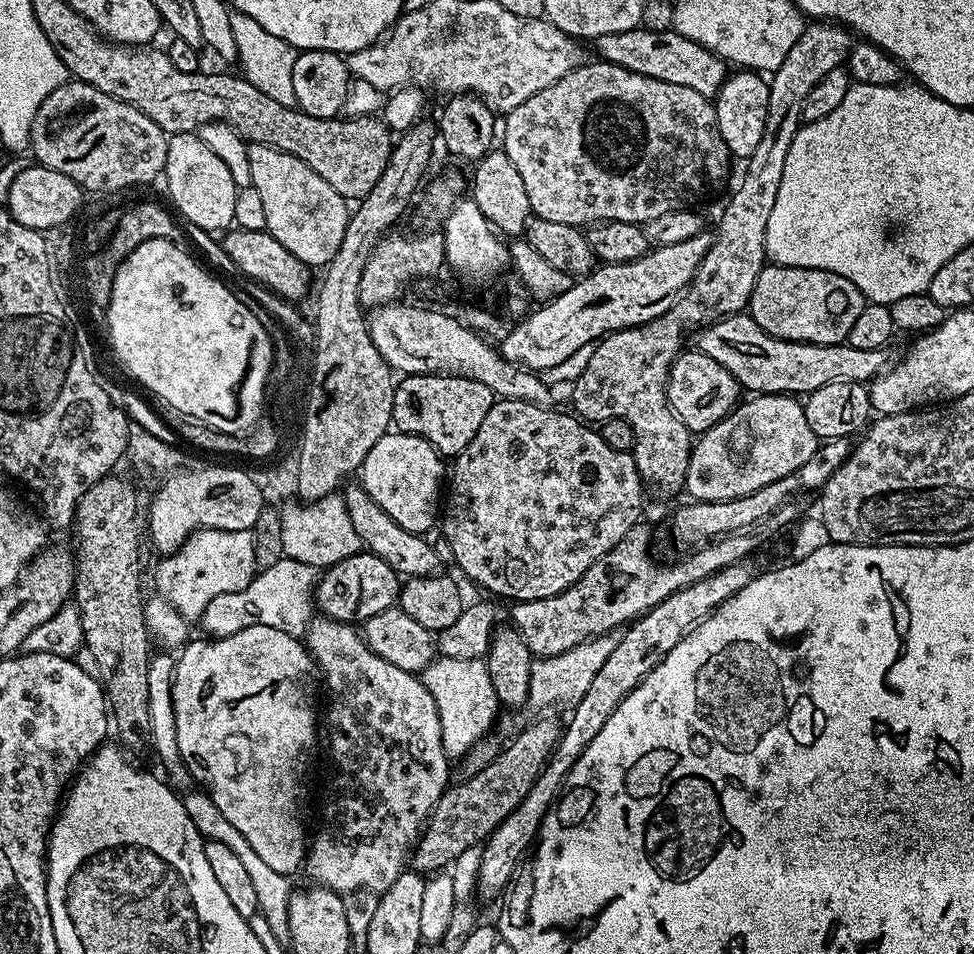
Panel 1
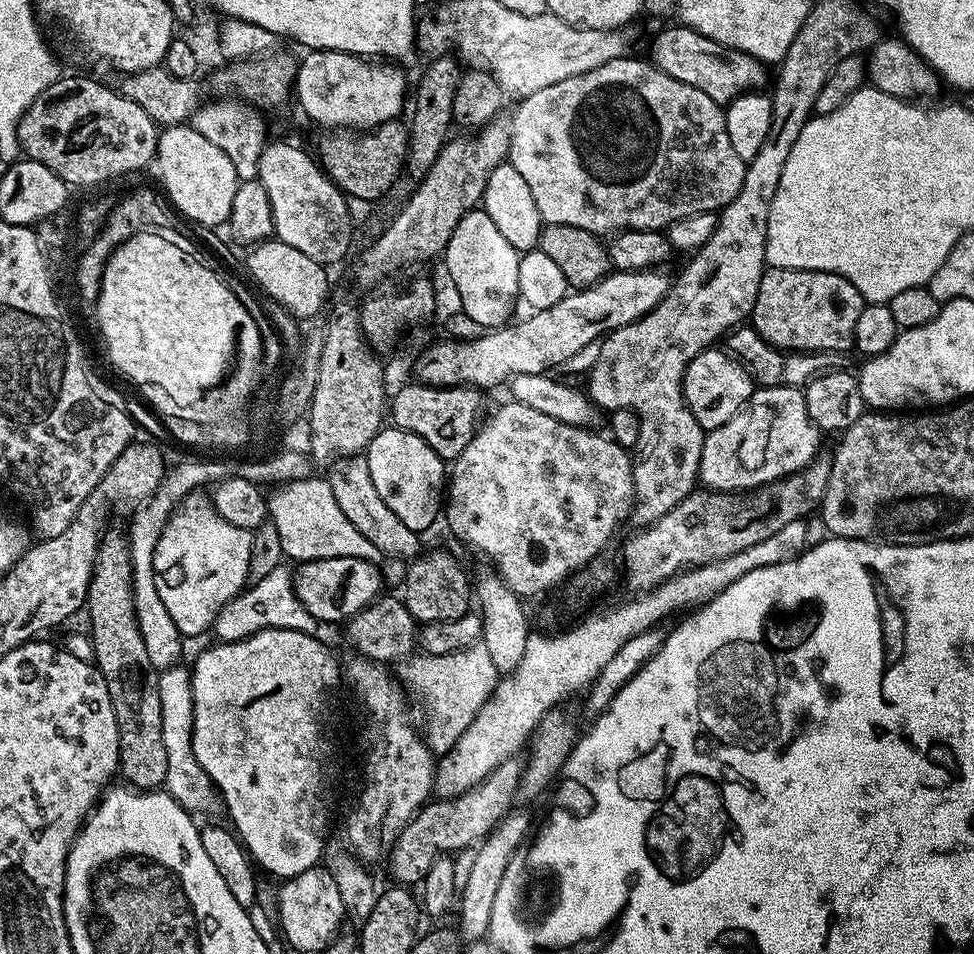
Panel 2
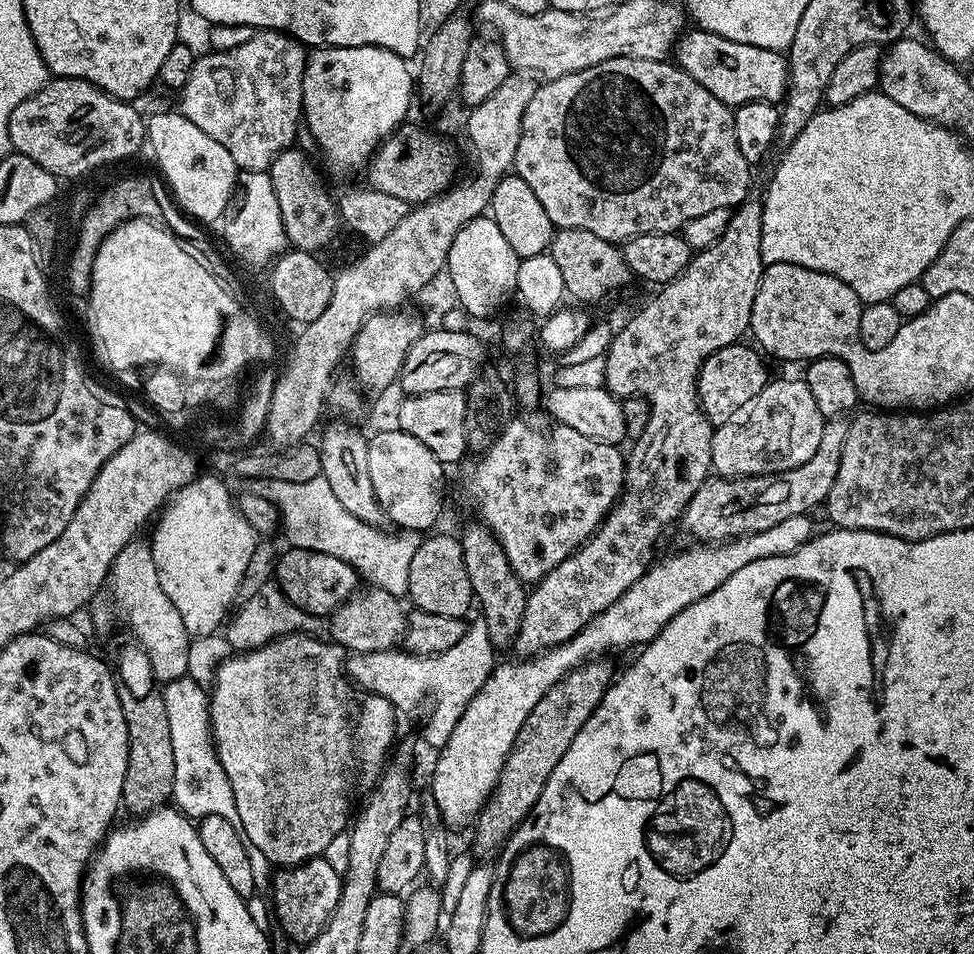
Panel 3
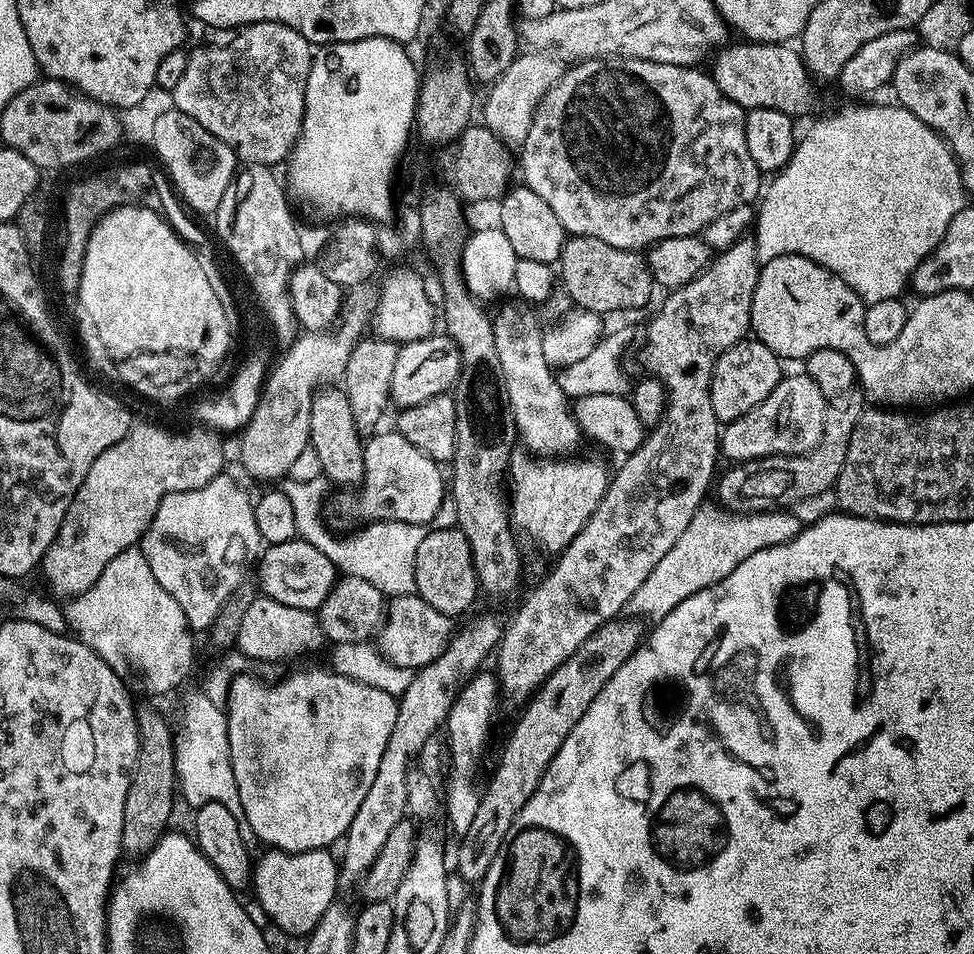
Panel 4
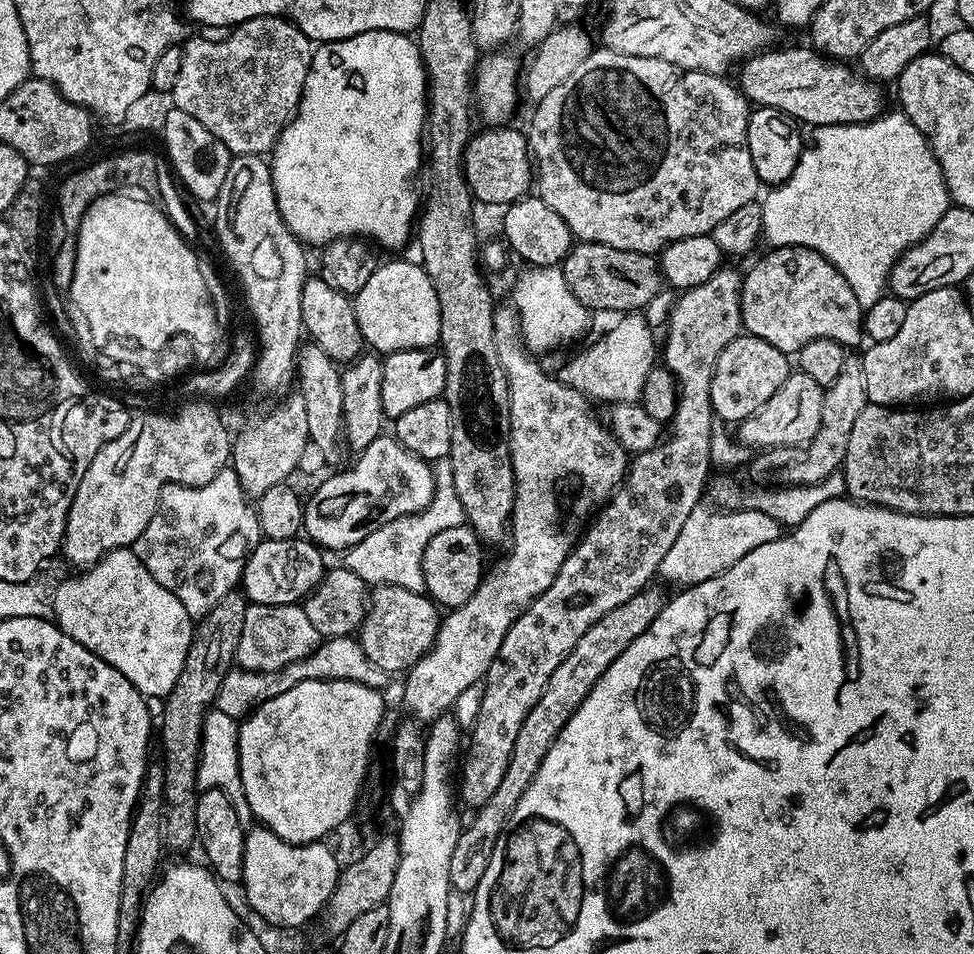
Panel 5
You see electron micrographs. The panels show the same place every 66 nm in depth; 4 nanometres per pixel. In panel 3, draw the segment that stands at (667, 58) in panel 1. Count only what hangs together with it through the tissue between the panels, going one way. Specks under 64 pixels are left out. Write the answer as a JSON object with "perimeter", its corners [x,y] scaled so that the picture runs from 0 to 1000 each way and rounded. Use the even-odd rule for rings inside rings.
{"perimeter":[[[703,32],[695,41],[692,47],[692,63],[701,75],[708,78],[708,82],[717,86],[717,90],[725,90],[725,94],[729,94],[729,99],[733,99],[737,107],[755,115],[770,107],[800,110],[809,100],[809,64],[802,56],[786,52],[782,48],[766,48],[766,44],[749,44],[749,40],[741,40],[732,34],[714,32]]]}

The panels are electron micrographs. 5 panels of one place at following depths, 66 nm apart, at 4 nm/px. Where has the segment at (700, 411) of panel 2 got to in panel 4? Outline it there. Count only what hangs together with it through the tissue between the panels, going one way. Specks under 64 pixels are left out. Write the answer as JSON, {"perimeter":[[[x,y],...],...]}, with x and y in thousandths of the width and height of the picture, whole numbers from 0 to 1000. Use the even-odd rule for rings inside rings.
{"perimeter":[[[775,354],[758,357],[749,367],[742,369],[737,379],[731,385],[731,404],[729,421],[733,421],[733,434],[746,442],[756,440],[762,434],[773,432],[789,414],[799,405],[803,397],[803,378],[789,364]]]}

